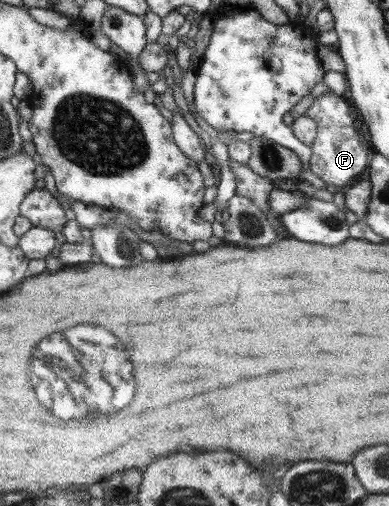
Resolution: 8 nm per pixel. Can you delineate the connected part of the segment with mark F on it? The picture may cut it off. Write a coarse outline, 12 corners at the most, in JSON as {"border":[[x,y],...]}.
{"border":[[333,91],[305,115],[317,125],[311,170],[333,190],[370,161],[350,105]]}

